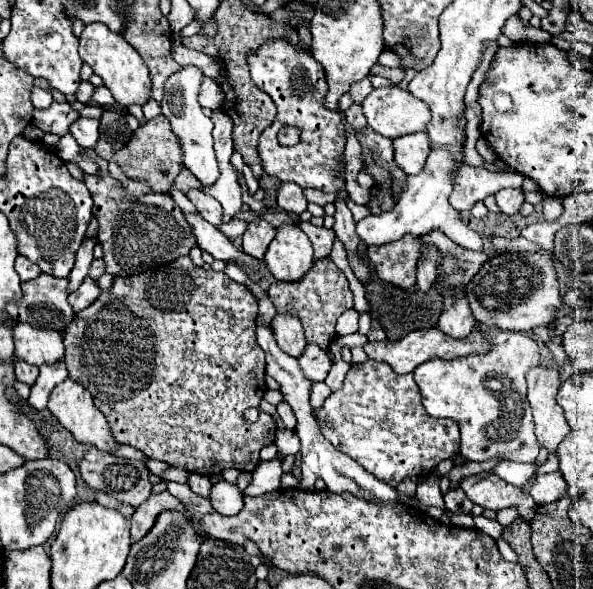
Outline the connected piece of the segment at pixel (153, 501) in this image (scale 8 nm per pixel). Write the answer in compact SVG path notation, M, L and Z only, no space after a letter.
M167 490L161 492L161 494L151 494L133 514L131 518L131 540L137 542L141 540L155 524L157 516L165 510L171 510L171 512L181 512L185 514L185 518L193 518L193 514L185 508L183 502L179 502L175 496L171 496Z

